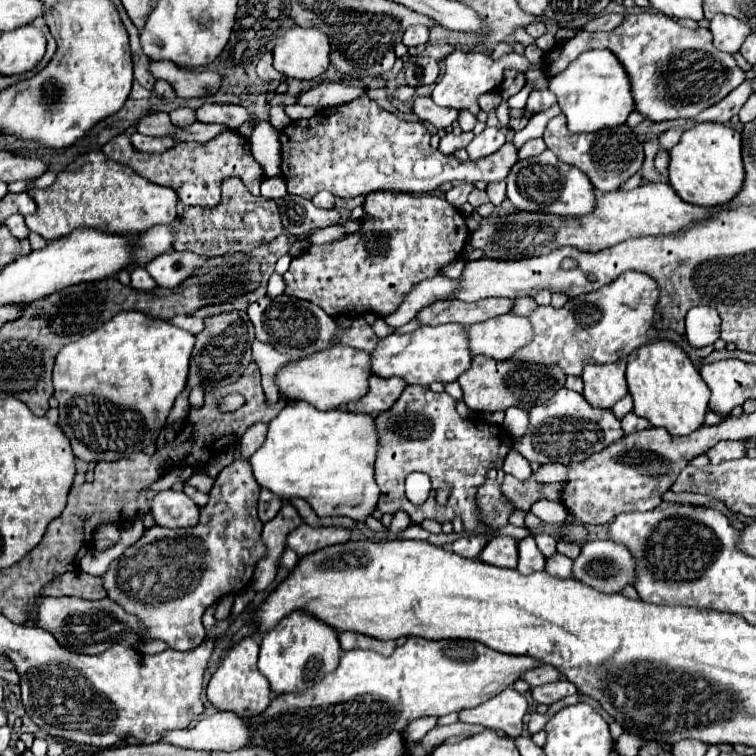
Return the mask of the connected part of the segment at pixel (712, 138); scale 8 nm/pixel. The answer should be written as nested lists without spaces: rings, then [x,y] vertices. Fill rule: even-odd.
[[[694,123],[690,129],[686,129],[678,141],[670,149],[670,185],[672,189],[688,203],[712,207],[712,205],[724,205],[734,193],[738,193],[742,181],[744,181],[744,167],[742,167],[742,153],[740,153],[742,141],[740,131],[736,131],[730,125],[724,123]]]

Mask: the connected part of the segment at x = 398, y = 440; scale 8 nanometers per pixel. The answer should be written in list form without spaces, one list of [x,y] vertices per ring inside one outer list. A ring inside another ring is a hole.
[[[420,385],[406,387],[402,391],[402,395],[398,397],[398,401],[394,403],[394,407],[376,415],[374,421],[376,421],[376,433],[378,433],[378,453],[376,453],[376,467],[374,469],[376,469],[376,483],[378,483],[380,493],[382,493],[376,509],[382,515],[386,515],[386,513],[392,515],[398,509],[402,509],[410,515],[412,523],[416,523],[416,525],[420,525],[424,519],[434,519],[438,523],[444,523],[444,521],[454,521],[456,517],[460,517],[466,533],[476,533],[478,529],[490,529],[490,525],[486,525],[480,519],[480,509],[476,505],[476,491],[486,481],[486,473],[492,467],[500,467],[506,453],[510,451],[510,437],[506,437],[506,433],[502,431],[500,425],[492,425],[492,423],[478,421],[478,419],[462,419],[456,413],[456,401],[446,391],[444,393],[432,393],[428,387],[420,387]],[[412,471],[424,471],[432,479],[430,497],[422,505],[410,503],[404,495],[404,479]],[[442,481],[452,485],[450,499],[444,507],[440,507],[434,501],[436,489],[442,485]]]

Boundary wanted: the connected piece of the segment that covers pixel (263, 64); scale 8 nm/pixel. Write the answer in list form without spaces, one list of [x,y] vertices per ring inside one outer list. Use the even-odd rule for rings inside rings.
[[[264,53],[262,59],[258,61],[256,65],[256,73],[262,81],[280,81],[284,79],[282,73],[278,73],[274,67],[272,67],[272,53]]]

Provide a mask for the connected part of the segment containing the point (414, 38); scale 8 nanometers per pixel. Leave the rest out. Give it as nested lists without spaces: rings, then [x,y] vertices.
[[[416,25],[416,27],[406,29],[406,31],[404,31],[404,37],[402,37],[402,43],[404,43],[406,47],[420,45],[420,43],[428,43],[428,27]]]

